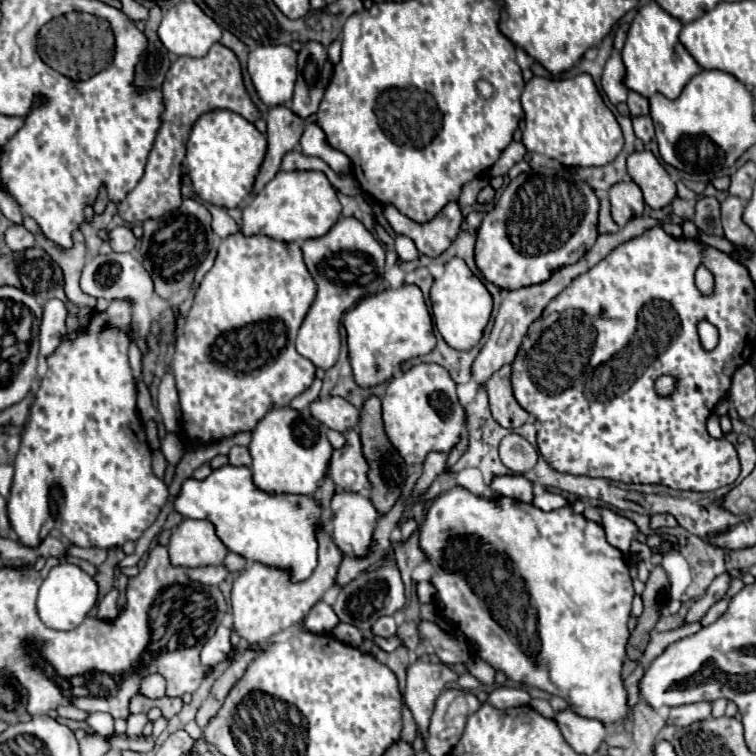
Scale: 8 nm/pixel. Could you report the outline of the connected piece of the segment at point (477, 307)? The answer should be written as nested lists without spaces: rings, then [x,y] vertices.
[[[451,258],[445,264],[445,274],[437,278],[431,288],[433,320],[445,342],[455,350],[469,350],[477,346],[491,318],[491,308],[493,308],[493,298],[485,288],[485,284],[469,270],[465,260]]]

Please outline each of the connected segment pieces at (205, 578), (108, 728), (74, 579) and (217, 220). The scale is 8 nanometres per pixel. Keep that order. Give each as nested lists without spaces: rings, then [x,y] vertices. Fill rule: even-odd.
[[[201,566],[201,568],[189,568],[187,574],[195,582],[201,582],[207,586],[217,586],[227,578],[229,570],[225,566]]]
[[[95,712],[85,718],[85,722],[97,732],[97,734],[113,734],[113,716],[107,712]]]
[[[65,562],[65,564],[57,564],[55,568],[51,568],[49,576],[43,580],[39,588],[39,598],[37,598],[37,612],[45,626],[53,630],[73,630],[85,620],[87,612],[95,604],[97,604],[95,580],[89,574],[85,574],[79,566]]]
[[[205,204],[207,210],[213,214],[213,232],[221,238],[233,234],[233,232],[239,232],[241,226],[227,214],[225,208],[219,208],[219,206],[213,206],[213,204]]]

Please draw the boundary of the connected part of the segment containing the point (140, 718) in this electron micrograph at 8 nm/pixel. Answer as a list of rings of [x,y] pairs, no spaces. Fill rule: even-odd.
[[[143,714],[129,716],[129,720],[127,720],[127,734],[129,734],[129,736],[137,736],[137,734],[141,734],[141,730],[143,730],[145,724],[147,724],[147,718],[145,718]]]

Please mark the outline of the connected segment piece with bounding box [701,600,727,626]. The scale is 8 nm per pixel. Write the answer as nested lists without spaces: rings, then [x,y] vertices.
[[[721,600],[721,602],[713,604],[713,606],[709,608],[709,612],[701,618],[701,626],[709,626],[709,624],[713,624],[725,610],[727,610],[727,600]]]

